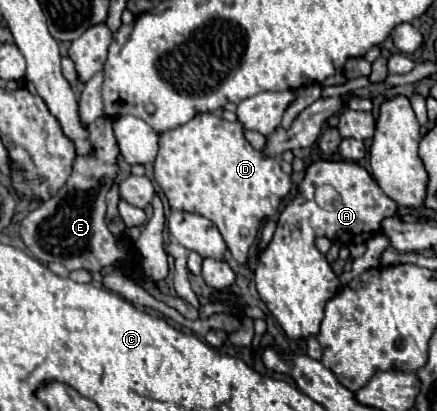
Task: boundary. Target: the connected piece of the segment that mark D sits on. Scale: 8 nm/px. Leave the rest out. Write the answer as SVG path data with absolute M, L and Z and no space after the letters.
M215 113L197 115L189 123L177 127L177 129L161 133L159 153L157 153L157 159L153 165L153 175L155 175L155 183L161 191L161 195L167 199L171 209L197 213L215 223L215 227L219 229L219 233L223 235L223 239L227 243L227 249L237 259L237 263L247 261L247 253L249 253L251 245L255 243L261 225L267 219L275 217L281 201L289 195L289 191L293 187L291 175L283 173L283 169L275 157L269 157L263 151L257 151L249 145L249 141L245 139L245 127L241 121L231 123Z

